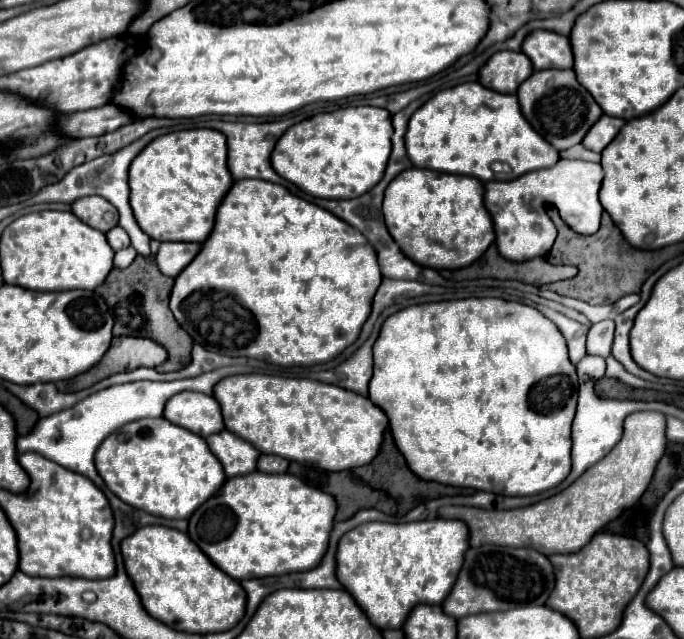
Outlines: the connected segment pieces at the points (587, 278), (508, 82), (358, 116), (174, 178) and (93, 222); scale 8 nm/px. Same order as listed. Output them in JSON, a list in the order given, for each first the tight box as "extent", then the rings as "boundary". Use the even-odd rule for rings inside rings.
[{"extent":[545,207,667,305],"boundary":[[[551,207],[547,213],[559,231],[555,245],[547,253],[547,261],[557,263],[557,265],[575,265],[579,269],[579,273],[569,281],[557,281],[557,283],[545,285],[547,289],[551,289],[559,295],[575,297],[575,299],[581,299],[581,301],[591,303],[591,305],[615,303],[623,295],[639,293],[639,289],[641,289],[643,281],[649,277],[649,273],[653,269],[657,269],[661,263],[665,263],[665,259],[667,259],[665,249],[643,251],[643,249],[631,247],[607,213],[603,215],[601,229],[595,235],[579,235],[579,233],[571,231],[561,221],[555,207]]]},{"extent":[479,51,533,93],"boundary":[[[499,51],[479,71],[479,81],[499,93],[515,93],[517,87],[529,79],[533,65],[525,53]]]},{"extent":[271,107,391,199],"boundary":[[[347,107],[331,113],[319,113],[293,125],[289,131],[285,131],[285,135],[281,135],[271,153],[271,165],[283,179],[295,183],[301,191],[313,197],[351,199],[371,191],[383,179],[391,155],[391,135],[391,113],[379,107]]]},{"extent":[131,129,233,243],"boundary":[[[189,129],[153,139],[131,163],[131,209],[139,227],[157,241],[203,243],[215,223],[215,211],[233,177],[227,169],[227,141],[221,131]]]},{"extent":[73,197,117,233],"boundary":[[[81,197],[77,199],[73,205],[73,213],[87,223],[93,229],[99,229],[103,233],[107,233],[111,227],[117,225],[117,209],[103,197]]]}]

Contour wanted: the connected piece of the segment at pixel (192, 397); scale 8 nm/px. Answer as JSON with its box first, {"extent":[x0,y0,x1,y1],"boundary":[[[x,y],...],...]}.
{"extent":[163,391,225,437],"boundary":[[[183,391],[179,395],[173,395],[165,405],[163,417],[199,437],[209,437],[225,429],[217,399],[205,393]]]}

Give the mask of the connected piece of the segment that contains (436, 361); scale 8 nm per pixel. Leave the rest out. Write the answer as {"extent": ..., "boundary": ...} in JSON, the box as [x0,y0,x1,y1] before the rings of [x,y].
{"extent":[369,299,579,495],"boundary":[[[459,299],[459,301],[441,301],[441,303],[427,303],[427,305],[415,305],[415,307],[407,307],[401,309],[397,313],[393,313],[381,327],[381,333],[373,345],[373,355],[375,355],[375,373],[373,379],[369,383],[369,399],[381,407],[387,417],[389,417],[389,425],[395,437],[395,443],[399,447],[399,451],[403,453],[403,457],[407,459],[407,465],[411,467],[411,471],[415,475],[419,475],[421,479],[427,481],[439,481],[445,485],[455,485],[455,487],[471,487],[471,489],[479,489],[479,491],[491,491],[491,493],[501,493],[501,495],[537,495],[541,491],[553,489],[557,487],[571,471],[571,423],[575,417],[575,407],[577,407],[577,389],[579,389],[579,377],[577,377],[577,369],[573,363],[569,363],[569,353],[565,351],[565,341],[561,339],[561,331],[557,331],[557,325],[553,325],[551,319],[547,319],[541,311],[523,305],[523,303],[515,303],[505,299]]]}

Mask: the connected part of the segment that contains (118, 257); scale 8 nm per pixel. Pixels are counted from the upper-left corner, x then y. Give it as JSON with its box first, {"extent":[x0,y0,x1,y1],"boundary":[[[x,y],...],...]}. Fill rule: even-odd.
{"extent":[115,247,137,269],"boundary":[[[133,247],[121,249],[121,251],[117,251],[117,253],[115,253],[115,267],[125,269],[125,267],[129,267],[129,265],[133,263],[133,259],[135,259],[135,257],[137,257],[137,251],[135,251]]]}

